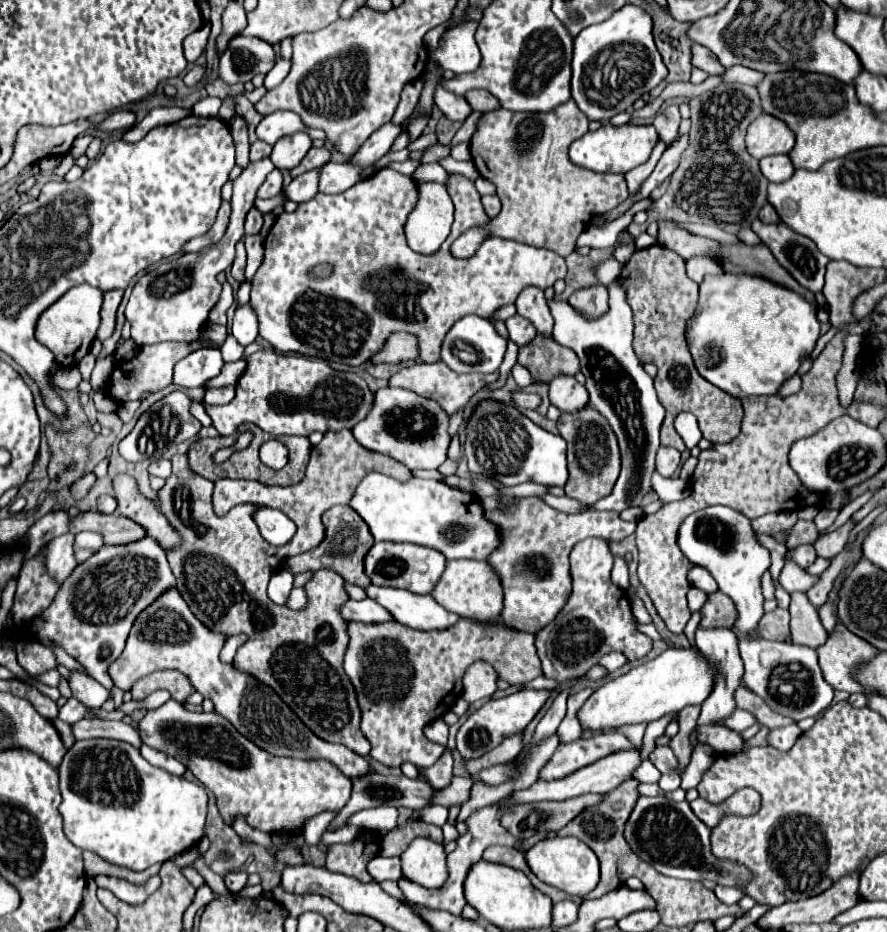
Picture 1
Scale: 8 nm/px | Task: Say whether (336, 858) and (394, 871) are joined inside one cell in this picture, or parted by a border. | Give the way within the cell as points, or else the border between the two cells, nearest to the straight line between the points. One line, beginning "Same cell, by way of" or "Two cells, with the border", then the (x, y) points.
Two cells, with the border (373, 881), (373, 878), (367, 873), (367, 863), (369, 863), (369, 861), (371, 861), (373, 857), (378, 856)

